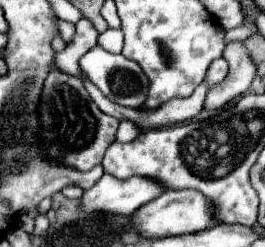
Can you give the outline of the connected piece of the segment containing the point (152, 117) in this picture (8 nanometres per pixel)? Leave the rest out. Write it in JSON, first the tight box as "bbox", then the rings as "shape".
{"bbox":[85,79,207,129],"shape":[[[85,79],[85,87],[91,95],[91,99],[97,103],[97,107],[123,121],[129,119],[133,121],[139,129],[157,129],[157,127],[169,127],[175,123],[183,123],[183,121],[191,121],[193,117],[197,117],[203,111],[203,103],[205,103],[205,93],[207,87],[203,87],[203,83],[193,91],[193,95],[186,98],[177,98],[163,103],[157,109],[149,109],[149,111],[141,111],[141,109],[131,109],[131,107],[121,107],[117,103],[113,103],[111,99],[107,99],[93,83],[89,83],[89,79]]]}

